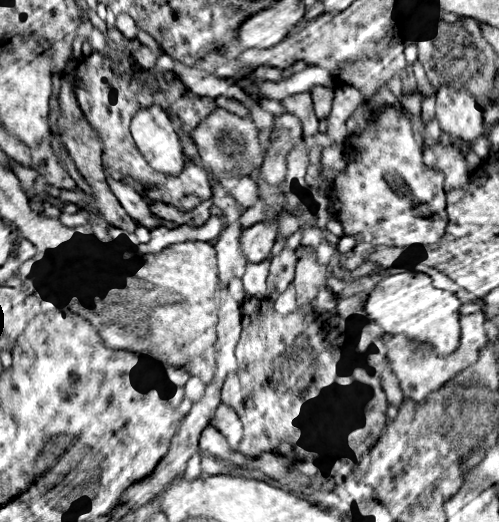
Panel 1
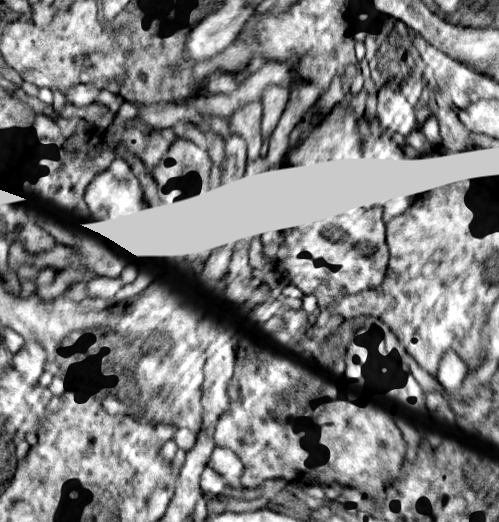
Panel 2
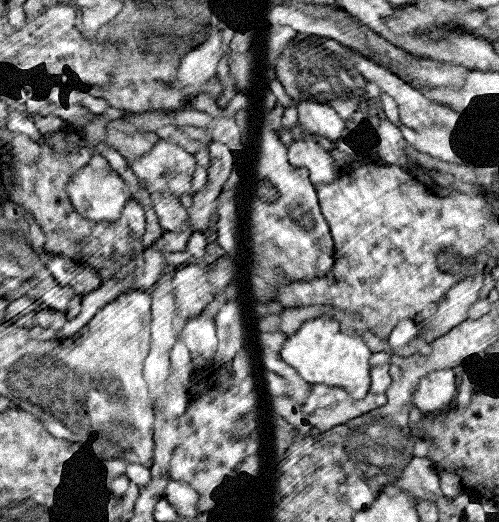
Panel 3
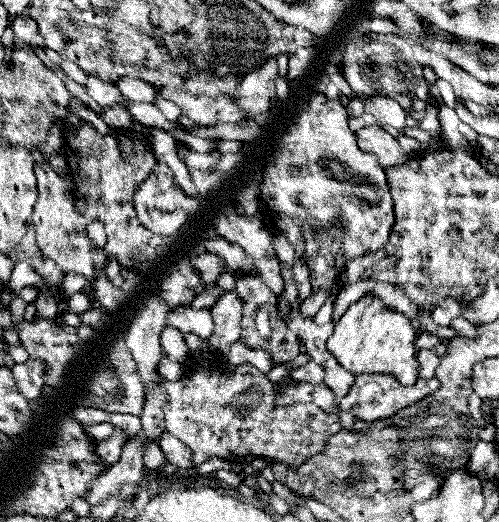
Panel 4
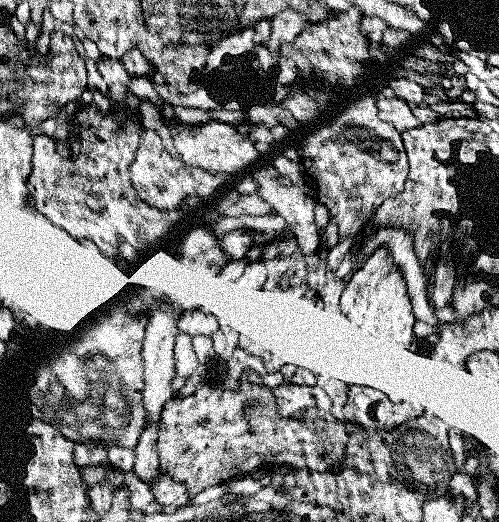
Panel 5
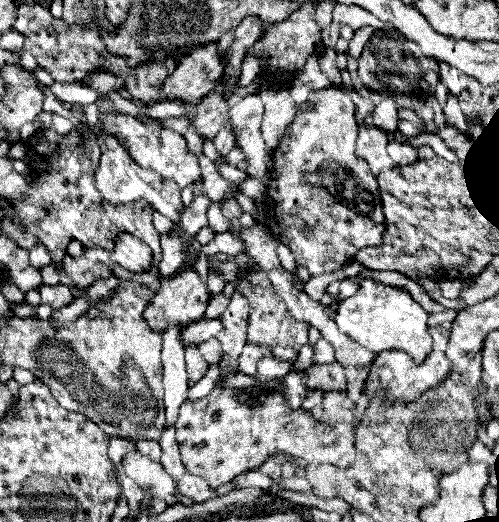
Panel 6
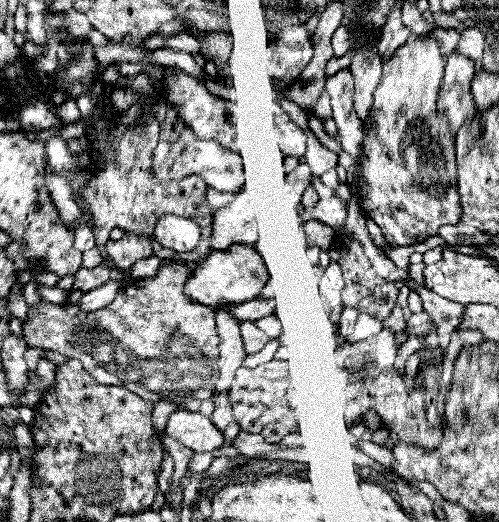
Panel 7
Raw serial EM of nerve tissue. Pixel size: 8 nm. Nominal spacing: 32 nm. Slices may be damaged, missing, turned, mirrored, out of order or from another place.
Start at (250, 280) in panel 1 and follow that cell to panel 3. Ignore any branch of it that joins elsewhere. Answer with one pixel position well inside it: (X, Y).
(200, 335)

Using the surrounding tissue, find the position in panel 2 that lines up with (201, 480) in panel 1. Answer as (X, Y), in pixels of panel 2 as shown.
(210, 521)

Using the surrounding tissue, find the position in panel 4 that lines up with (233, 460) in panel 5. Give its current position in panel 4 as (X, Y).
(228, 442)

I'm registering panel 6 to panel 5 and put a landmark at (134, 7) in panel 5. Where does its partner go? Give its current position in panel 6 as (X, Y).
(96, 28)

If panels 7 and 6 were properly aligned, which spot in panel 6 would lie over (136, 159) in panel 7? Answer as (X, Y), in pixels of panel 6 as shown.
(84, 179)

